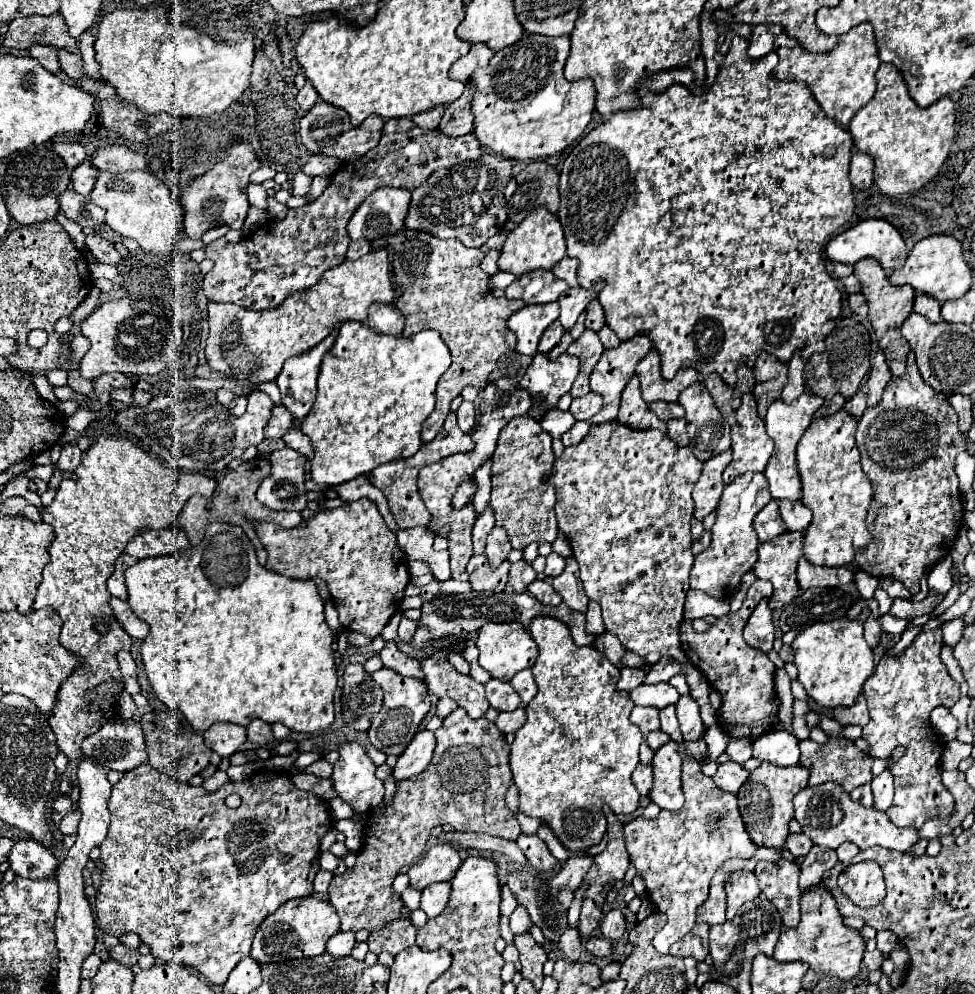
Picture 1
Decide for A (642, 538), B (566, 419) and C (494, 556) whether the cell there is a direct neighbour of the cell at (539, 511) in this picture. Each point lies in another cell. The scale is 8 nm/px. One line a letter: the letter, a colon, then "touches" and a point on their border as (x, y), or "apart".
A: touches (555, 495)
B: touches (544, 429)
C: touches (507, 534)

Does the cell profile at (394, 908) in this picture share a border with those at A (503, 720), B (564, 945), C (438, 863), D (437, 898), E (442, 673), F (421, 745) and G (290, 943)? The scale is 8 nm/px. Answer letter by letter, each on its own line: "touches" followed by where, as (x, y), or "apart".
A: touches (499, 729)
B: apart
C: touches (421, 855)
D: apart
E: touches (469, 715)
F: touches (427, 765)
G: touches (335, 912)

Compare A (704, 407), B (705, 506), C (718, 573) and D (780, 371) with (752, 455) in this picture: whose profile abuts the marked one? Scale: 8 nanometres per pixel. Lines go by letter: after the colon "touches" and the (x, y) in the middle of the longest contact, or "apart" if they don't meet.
A: touches (730, 436)
B: touches (727, 465)
C: touches (742, 474)
D: touches (756, 406)

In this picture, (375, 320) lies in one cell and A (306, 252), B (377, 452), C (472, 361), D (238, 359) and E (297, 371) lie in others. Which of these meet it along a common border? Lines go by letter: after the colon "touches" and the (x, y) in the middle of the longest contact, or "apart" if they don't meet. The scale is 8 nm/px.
A: apart
B: touches (380, 332)
C: touches (401, 314)
D: touches (374, 302)
E: apart

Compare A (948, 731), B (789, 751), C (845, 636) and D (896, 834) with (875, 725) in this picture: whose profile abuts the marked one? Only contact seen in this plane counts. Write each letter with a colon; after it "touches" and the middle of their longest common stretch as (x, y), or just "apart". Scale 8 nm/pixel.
A: touches (930, 725)
B: apart
C: touches (867, 677)
D: touches (897, 825)

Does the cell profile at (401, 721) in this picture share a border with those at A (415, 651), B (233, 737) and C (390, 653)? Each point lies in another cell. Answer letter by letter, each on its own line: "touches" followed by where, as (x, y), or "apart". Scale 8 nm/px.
A: apart
B: apart
C: touches (401, 673)

